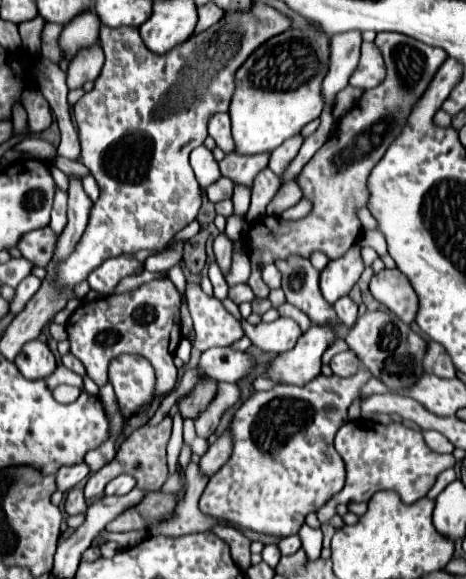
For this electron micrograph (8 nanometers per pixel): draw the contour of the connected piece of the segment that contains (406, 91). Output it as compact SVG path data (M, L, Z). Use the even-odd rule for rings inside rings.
M377 33L375 43L381 49L387 65L385 81L375 89L363 93L355 107L337 121L333 137L295 177L297 185L303 191L303 199L311 203L311 211L297 221L285 221L281 217L265 215L257 219L257 223L251 223L245 233L245 243L249 245L251 259L251 277L247 279L247 285L259 299L265 299L269 295L269 287L261 279L265 265L289 255L301 255L309 259L313 251L321 251L329 259L339 259L357 241L361 221L357 219L355 209L365 207L367 203L369 193L365 183L373 169L373 163L379 161L393 139L401 133L413 105L425 93L429 81L447 59L445 51L429 47L401 33Z

